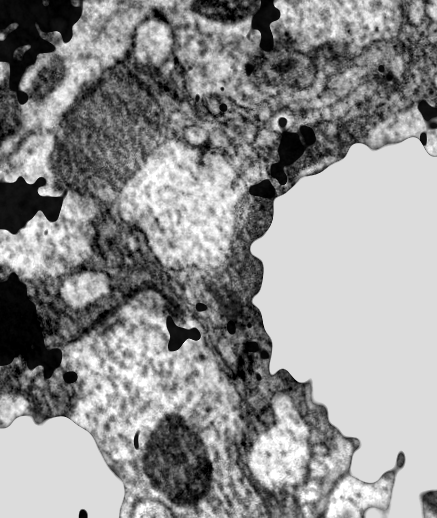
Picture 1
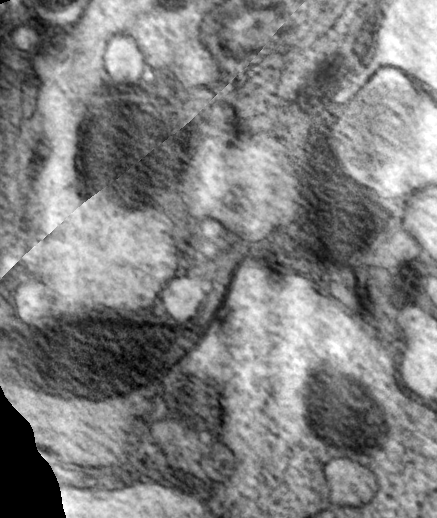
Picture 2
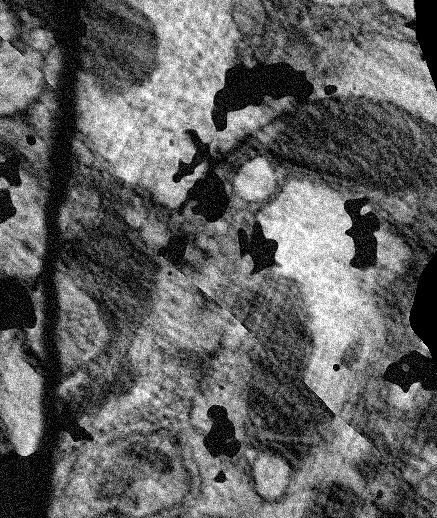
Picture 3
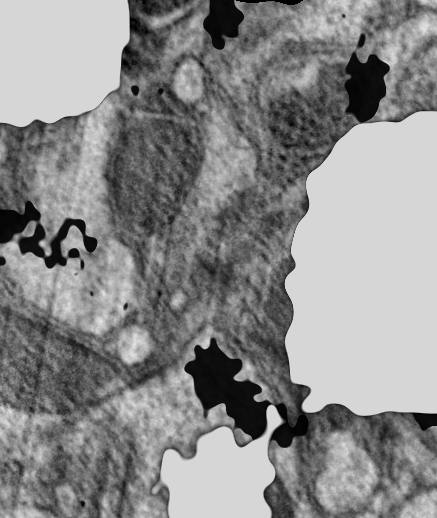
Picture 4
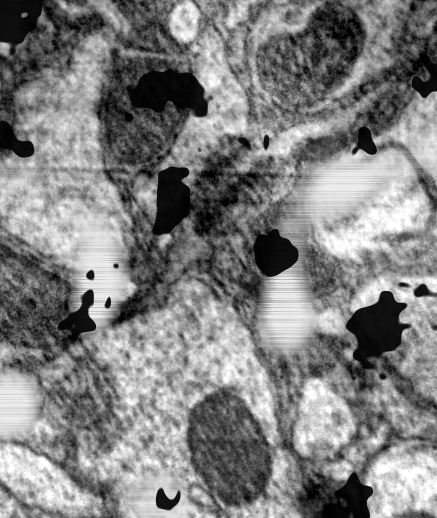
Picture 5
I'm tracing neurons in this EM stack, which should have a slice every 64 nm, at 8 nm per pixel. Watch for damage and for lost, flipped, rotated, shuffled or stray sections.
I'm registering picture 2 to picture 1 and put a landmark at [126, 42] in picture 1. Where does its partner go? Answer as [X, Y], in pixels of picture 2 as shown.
[100, 74]

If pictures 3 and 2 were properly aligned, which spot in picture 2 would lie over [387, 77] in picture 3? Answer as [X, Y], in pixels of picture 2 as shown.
[75, 425]

